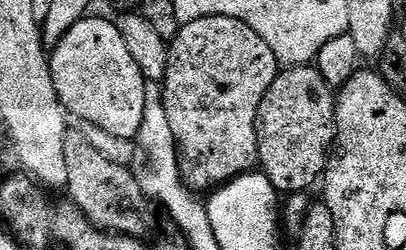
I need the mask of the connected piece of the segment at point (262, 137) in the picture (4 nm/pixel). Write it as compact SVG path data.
M315 65L306 66L290 66L281 69L277 73L274 84L270 84L270 88L266 92L266 96L262 96L262 104L258 108L258 116L256 117L256 157L258 159L259 169L270 180L270 184L281 195L291 196L301 192L308 192L312 185L317 185L318 179L323 175L324 168L328 164L328 155L334 141L334 123L336 121L336 94L333 87L328 86L326 80L321 76Z

